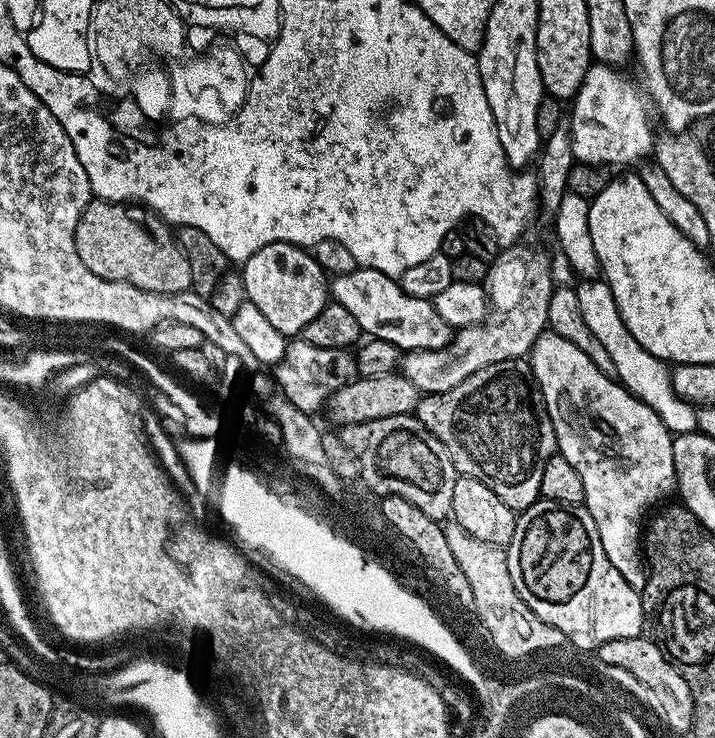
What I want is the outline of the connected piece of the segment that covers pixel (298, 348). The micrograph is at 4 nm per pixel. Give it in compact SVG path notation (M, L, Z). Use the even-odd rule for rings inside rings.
M302 338L293 339L285 347L284 358L275 372L280 379L279 391L298 410L309 414L316 414L320 407L323 409L336 391L342 390L358 376L355 355L349 349L310 346L310 342Z

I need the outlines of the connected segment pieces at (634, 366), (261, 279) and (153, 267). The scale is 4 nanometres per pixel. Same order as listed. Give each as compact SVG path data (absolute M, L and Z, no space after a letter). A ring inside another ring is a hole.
M600 278L581 279L579 283L575 285L575 290L578 294L578 306L582 306L582 318L586 318L586 326L590 326L594 338L598 338L602 346L606 346L606 354L610 354L610 362L614 362L615 379L646 406L650 406L650 410L654 410L654 414L662 418L669 432L679 434L697 431L697 409L688 401L680 399L680 395L674 390L669 365L650 354L650 350L643 348L638 338L634 338L630 330L626 330L626 322L622 322L622 314L614 302L614 294L608 283Z
M286 242L262 246L242 265L247 303L258 306L262 315L285 338L296 338L330 300L330 280L307 247Z
M93 199L85 208L76 227L76 249L86 270L114 282L126 282L138 286L139 290L158 294L178 294L187 292L192 286L190 262L176 241L173 229L161 220L155 212L135 203L115 200Z

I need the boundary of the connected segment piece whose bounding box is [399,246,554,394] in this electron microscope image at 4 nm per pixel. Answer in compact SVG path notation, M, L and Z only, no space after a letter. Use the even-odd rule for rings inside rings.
M505 247L487 265L490 318L482 324L461 327L444 348L403 353L399 371L421 394L454 390L458 382L466 382L466 378L470 378L470 374L478 374L482 366L527 357L534 342L548 328L550 298L554 291L552 260L540 248L520 247Z

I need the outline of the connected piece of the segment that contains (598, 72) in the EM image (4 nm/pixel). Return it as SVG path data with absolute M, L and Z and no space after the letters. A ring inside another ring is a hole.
M593 63L571 103L572 149L574 158L581 164L635 165L647 157L644 156L647 152L649 155L653 151L654 135L648 121L648 108L639 90L620 72L623 71Z

